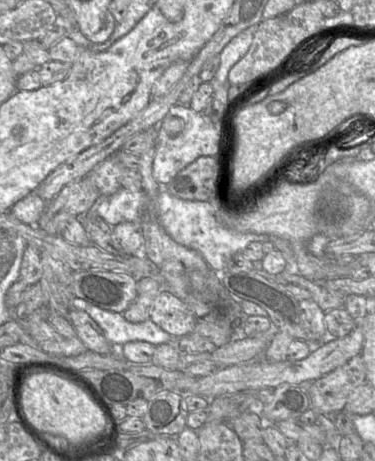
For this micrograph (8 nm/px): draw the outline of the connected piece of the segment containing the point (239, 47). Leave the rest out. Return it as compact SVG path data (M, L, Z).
M252 26L242 31L235 36L220 52L220 66L210 81L210 84L214 88L214 82L218 84L224 84L224 86L230 86L227 77L229 70L237 63L250 48L257 26Z

